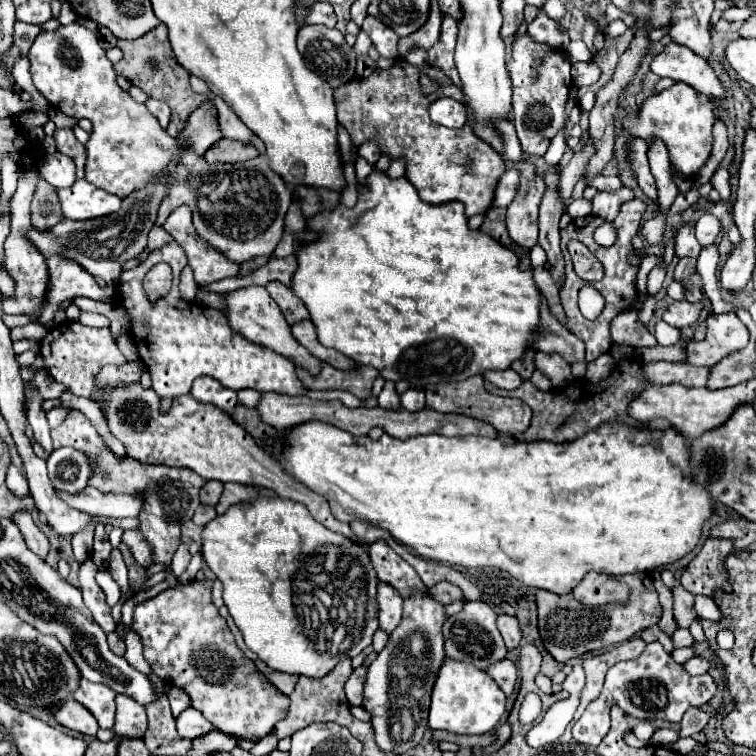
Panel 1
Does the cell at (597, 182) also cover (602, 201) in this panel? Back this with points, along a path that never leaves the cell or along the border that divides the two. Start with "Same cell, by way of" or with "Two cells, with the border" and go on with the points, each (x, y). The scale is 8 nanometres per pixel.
Two cells, with the border (598, 191), (614, 192), (621, 188), (621, 186), (623, 185)

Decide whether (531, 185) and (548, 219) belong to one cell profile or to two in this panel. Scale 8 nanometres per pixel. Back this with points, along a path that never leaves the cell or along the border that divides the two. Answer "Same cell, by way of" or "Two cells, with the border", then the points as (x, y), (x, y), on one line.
Two cells, with the border (538, 245), (539, 208), (541, 205), (542, 197), (544, 196), (546, 190), (543, 176)

